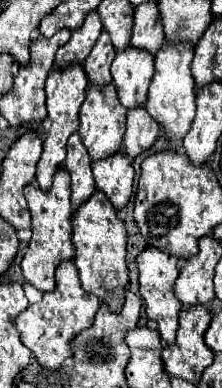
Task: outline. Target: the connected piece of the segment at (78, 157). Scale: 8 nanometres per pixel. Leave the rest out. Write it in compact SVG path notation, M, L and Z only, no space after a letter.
M73 133L67 141L65 169L71 175L71 205L73 209L79 209L79 205L93 195L95 181L91 173L91 157L77 133Z

